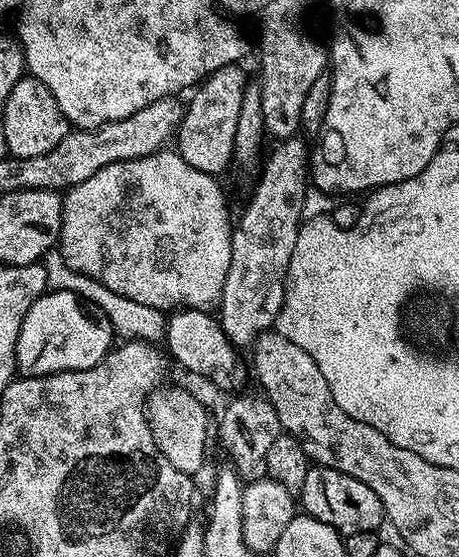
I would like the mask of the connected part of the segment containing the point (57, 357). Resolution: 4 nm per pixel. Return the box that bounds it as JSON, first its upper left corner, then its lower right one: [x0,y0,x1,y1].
[17,290,114,378]

